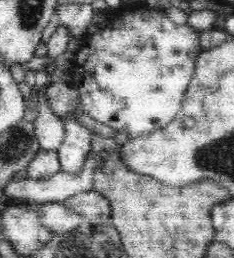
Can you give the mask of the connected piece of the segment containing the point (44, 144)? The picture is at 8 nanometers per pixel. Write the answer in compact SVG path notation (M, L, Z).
M48 100L37 101L38 117L34 121L34 134L38 138L40 149L52 151L58 149L64 141L64 119L60 118L50 108Z

